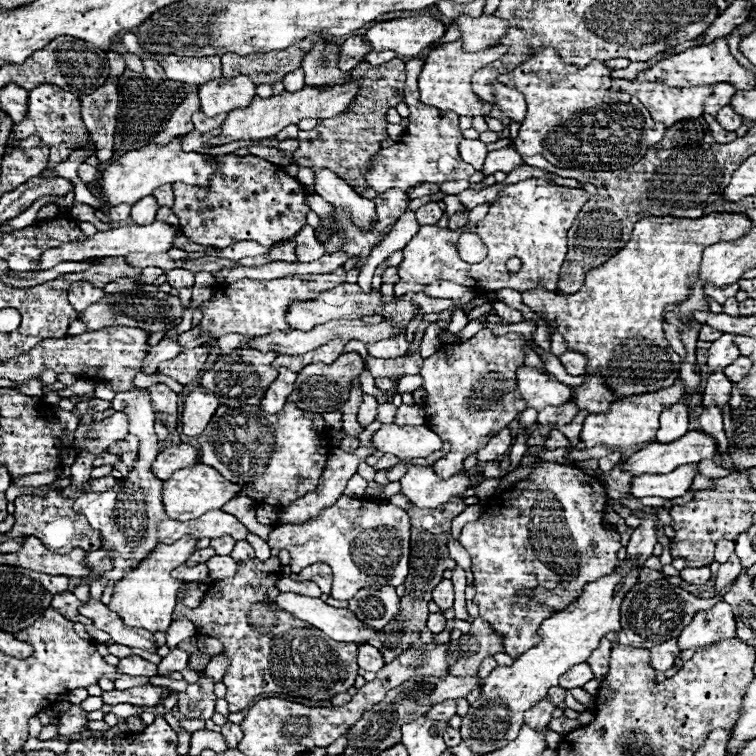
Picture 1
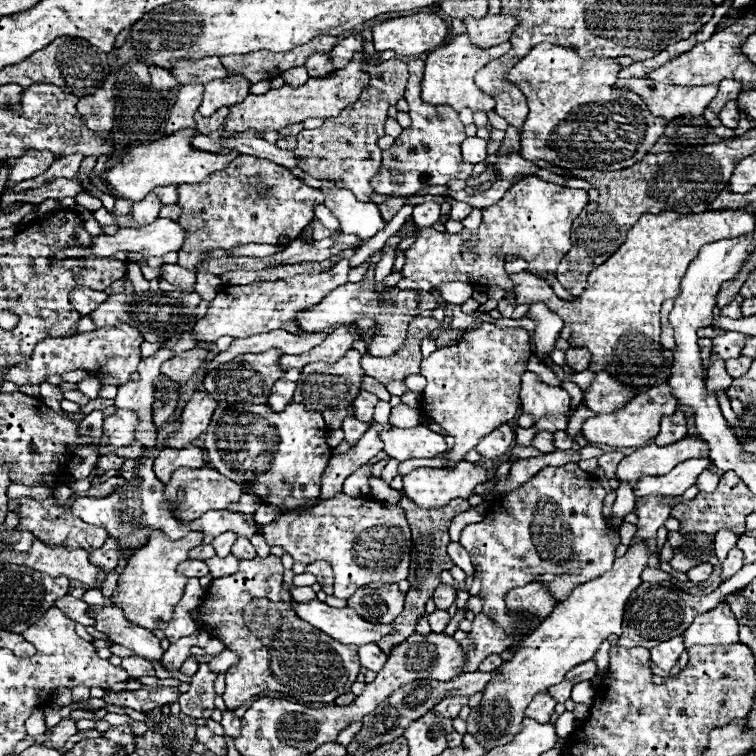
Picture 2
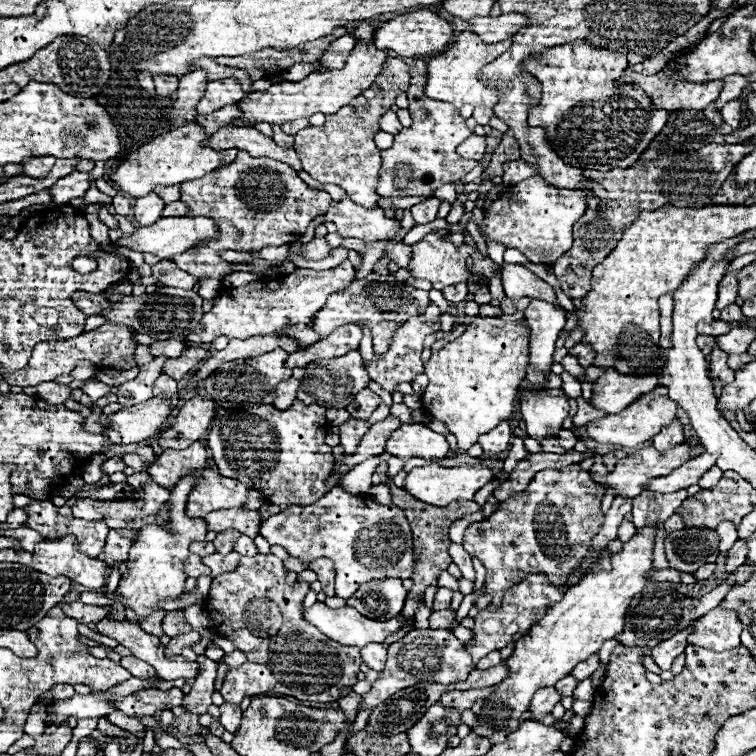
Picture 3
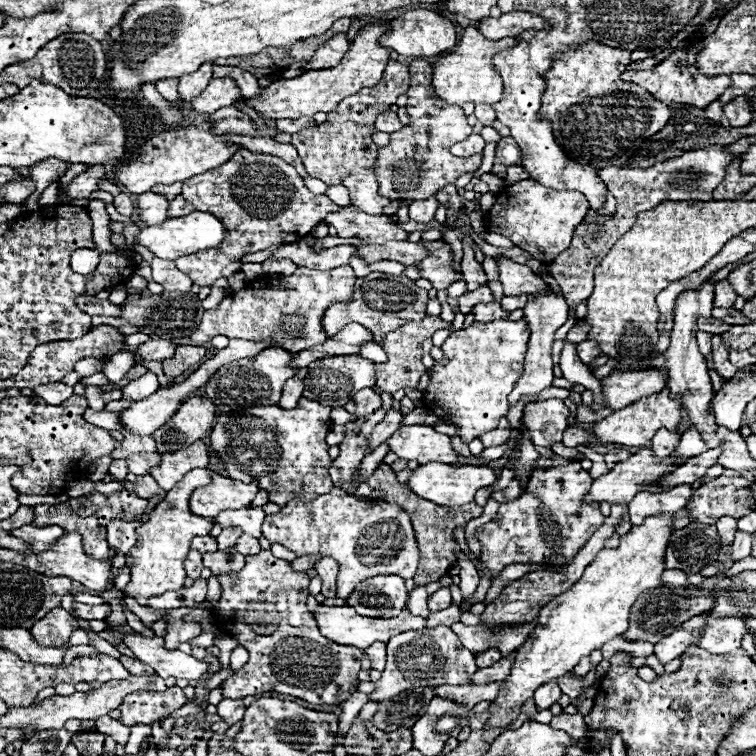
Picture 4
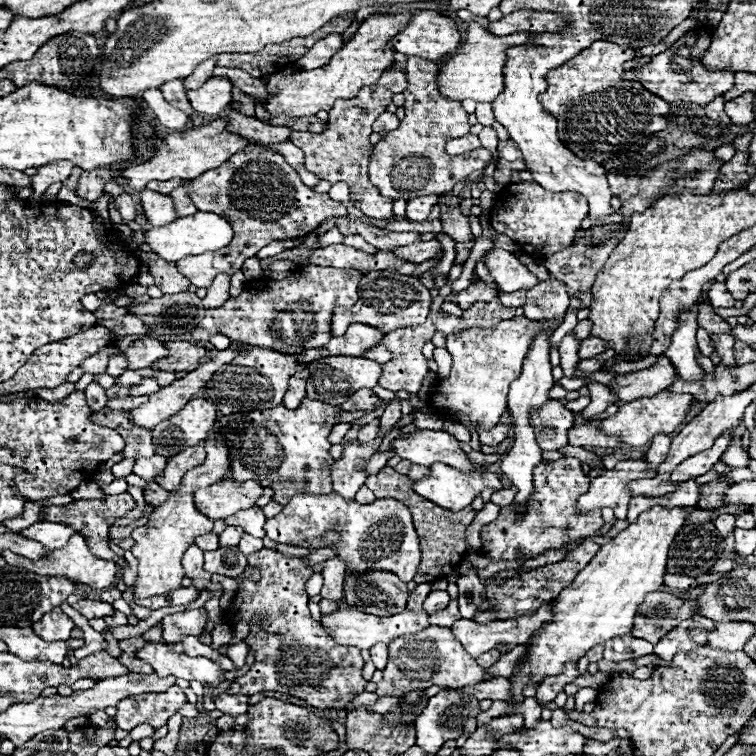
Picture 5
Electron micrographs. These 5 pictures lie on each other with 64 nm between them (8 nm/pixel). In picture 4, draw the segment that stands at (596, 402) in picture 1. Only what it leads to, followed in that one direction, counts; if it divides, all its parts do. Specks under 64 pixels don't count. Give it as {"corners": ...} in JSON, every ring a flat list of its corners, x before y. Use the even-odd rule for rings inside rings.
{"corners":[[612,370,600,380,606,406,610,410,622,410,634,404,642,396,660,392,664,386,664,370,644,370,644,372,618,372]]}

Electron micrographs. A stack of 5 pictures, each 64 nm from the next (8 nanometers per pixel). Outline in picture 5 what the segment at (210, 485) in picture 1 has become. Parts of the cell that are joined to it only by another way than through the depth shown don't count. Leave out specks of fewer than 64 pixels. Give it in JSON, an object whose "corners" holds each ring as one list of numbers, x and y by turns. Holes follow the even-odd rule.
{"corners":[[220,480,208,488,196,490,194,506,204,516,218,520,224,516,232,516,238,510,252,508,260,496,262,496,262,486,254,480,246,482]]}

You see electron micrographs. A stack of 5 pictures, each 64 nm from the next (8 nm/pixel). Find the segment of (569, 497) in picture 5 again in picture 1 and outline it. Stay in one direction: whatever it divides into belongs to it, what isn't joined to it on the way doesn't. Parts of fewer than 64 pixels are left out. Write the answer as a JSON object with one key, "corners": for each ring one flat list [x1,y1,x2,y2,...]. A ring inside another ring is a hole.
{"corners":[[542,460,542,464,538,464,526,480,520,480,512,492,508,490,492,496,484,514,462,528,458,540,472,558,476,586,472,600,478,604,480,616,504,640,504,652,508,656,518,658,532,648,542,620,568,608,584,592,586,584,614,572,618,562,616,554,622,546,620,534,608,530,602,522,606,498,604,484,584,474,580,468]]}

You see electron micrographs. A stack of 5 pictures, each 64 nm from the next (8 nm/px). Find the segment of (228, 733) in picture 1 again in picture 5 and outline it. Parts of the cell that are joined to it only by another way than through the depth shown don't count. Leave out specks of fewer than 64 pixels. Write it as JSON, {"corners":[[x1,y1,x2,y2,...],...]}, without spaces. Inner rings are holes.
{"corners":[[224,692,224,694,220,694,216,698,216,710,220,710,222,714,228,714,232,718,236,718,240,714,246,714,246,710,248,710,248,696,244,696,244,694,230,696,228,692]]}

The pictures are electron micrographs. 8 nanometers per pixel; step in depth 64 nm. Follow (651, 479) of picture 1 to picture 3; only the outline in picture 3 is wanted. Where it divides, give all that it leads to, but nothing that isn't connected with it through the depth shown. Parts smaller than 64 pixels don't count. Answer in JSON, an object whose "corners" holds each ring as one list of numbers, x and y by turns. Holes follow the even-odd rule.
{"corners":[[704,454,704,456,696,456,696,460,688,460,682,466,678,466,676,470,672,470,668,476,662,476,660,480,648,480,644,484,644,490,652,490,652,492,678,492,682,488,688,488,692,484,698,484,700,476,710,470,716,464,716,456,712,454]]}

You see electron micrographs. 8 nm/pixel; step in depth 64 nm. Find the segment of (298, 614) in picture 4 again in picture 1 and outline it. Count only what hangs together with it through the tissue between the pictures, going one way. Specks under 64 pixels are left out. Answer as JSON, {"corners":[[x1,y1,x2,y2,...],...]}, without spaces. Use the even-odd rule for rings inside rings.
{"corners":[[276,556,266,562,260,562,258,558,238,562,236,574,212,584,200,606,192,610,184,606,188,584,180,586,172,620,188,618,200,636,210,636,222,642,222,654,230,658,230,666,222,678,228,688,226,702,230,712,244,710,256,696,268,692,306,700,330,700,352,688,354,678,358,676,356,644,336,644,336,640,328,640,318,628,276,608,274,596,280,592,274,584,280,572,282,564]]}

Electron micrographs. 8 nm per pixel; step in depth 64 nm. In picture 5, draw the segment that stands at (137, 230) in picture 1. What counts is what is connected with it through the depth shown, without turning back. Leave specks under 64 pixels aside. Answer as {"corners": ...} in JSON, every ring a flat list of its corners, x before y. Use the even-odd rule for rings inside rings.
{"corners":[[196,212,192,216,176,218,174,222,166,224,166,226,150,228,150,230,144,232,146,244,152,248,152,252,156,252,162,260,168,260,168,262,176,262,184,256,194,256,194,254,200,254,200,252,224,248,224,246,230,244,232,236,234,236,232,226,224,218,220,218,212,212]]}

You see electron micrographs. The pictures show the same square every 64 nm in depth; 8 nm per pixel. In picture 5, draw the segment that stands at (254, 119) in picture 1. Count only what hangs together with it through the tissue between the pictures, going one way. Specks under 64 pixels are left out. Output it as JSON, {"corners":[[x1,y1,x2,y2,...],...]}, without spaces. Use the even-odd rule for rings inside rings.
{"corners":[[410,12,370,16,360,24,354,38,344,44,344,48,338,51,328,66,308,72,300,70,292,76,274,74,266,84,270,98,264,100,264,108,270,112,270,116,314,116,320,110,328,112,334,106,334,100,348,100,356,96,362,86,372,86,382,76,382,72,394,64,394,52,386,42,408,24,410,16]]}

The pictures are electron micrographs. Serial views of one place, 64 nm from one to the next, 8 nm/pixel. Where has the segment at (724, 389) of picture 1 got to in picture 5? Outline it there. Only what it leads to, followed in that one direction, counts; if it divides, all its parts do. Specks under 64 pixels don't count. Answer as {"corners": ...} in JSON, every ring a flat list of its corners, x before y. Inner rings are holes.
{"corners":[[724,334,724,336,710,336,712,342,714,342,714,348,716,348,716,354,720,358,720,364,722,366,728,366,732,368,736,362,734,362,734,336,732,334]]}

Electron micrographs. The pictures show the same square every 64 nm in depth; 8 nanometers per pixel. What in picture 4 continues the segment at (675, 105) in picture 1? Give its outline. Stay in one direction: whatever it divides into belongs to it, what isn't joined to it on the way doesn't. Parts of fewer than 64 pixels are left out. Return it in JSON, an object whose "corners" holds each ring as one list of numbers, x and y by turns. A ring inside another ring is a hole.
{"corners":[[702,40,688,42,686,46,680,46,668,58,664,58,656,68,652,68,652,70,626,70,621,74,620,79,640,84,656,100,664,102,666,106,690,104,696,108,706,108,710,102,718,100,718,96,720,96,720,92,724,92,724,88,728,88,730,76,700,76,700,72,696,72,696,66,694,66,696,52,700,52,700,48,702,48]]}

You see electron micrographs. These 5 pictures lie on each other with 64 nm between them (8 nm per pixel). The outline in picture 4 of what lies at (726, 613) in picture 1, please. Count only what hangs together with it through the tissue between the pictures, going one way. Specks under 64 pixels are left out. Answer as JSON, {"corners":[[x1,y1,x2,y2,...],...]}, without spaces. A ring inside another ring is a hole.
{"corners":[[708,614,698,646,710,650,712,654,728,654,740,648,740,640,744,634,746,634,746,626,742,618,738,616,714,618]]}

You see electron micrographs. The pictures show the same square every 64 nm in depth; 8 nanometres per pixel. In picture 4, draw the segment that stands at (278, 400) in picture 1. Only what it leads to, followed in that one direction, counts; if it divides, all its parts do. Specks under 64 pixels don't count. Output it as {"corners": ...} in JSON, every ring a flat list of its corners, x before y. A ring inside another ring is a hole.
{"corners":[[294,376,292,380,288,380,288,382,284,384,278,406,280,406,280,408,286,408,286,410,296,408,296,404,298,404,300,396,302,396,302,380]]}

